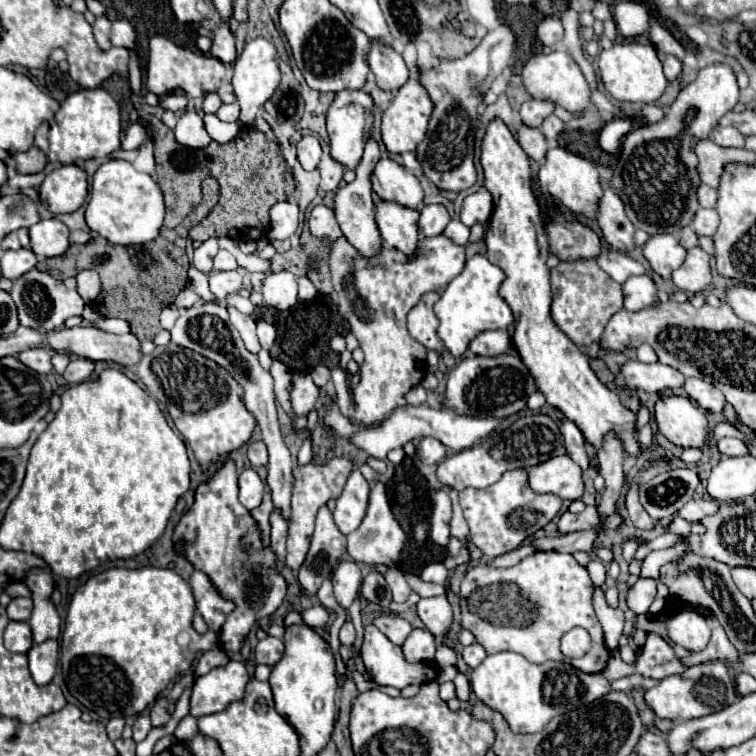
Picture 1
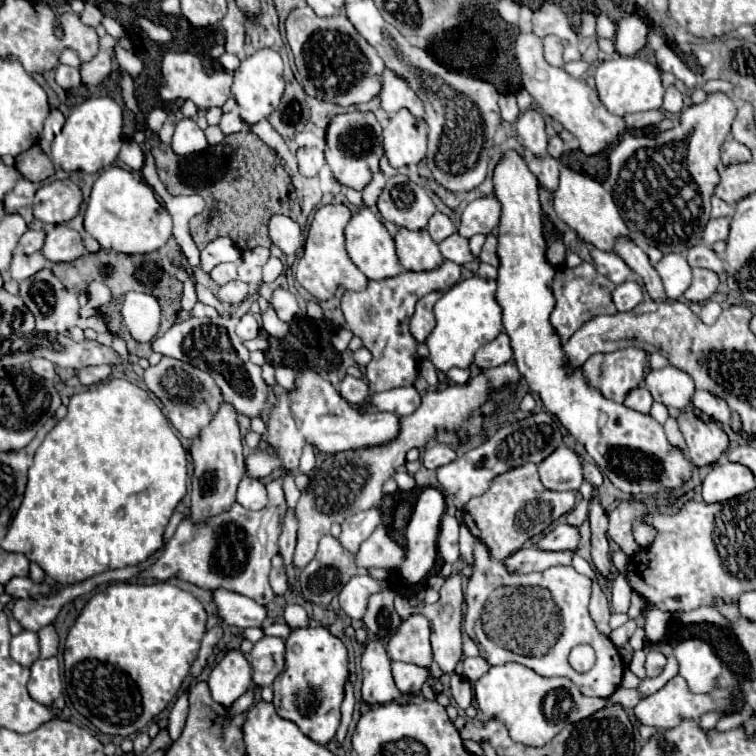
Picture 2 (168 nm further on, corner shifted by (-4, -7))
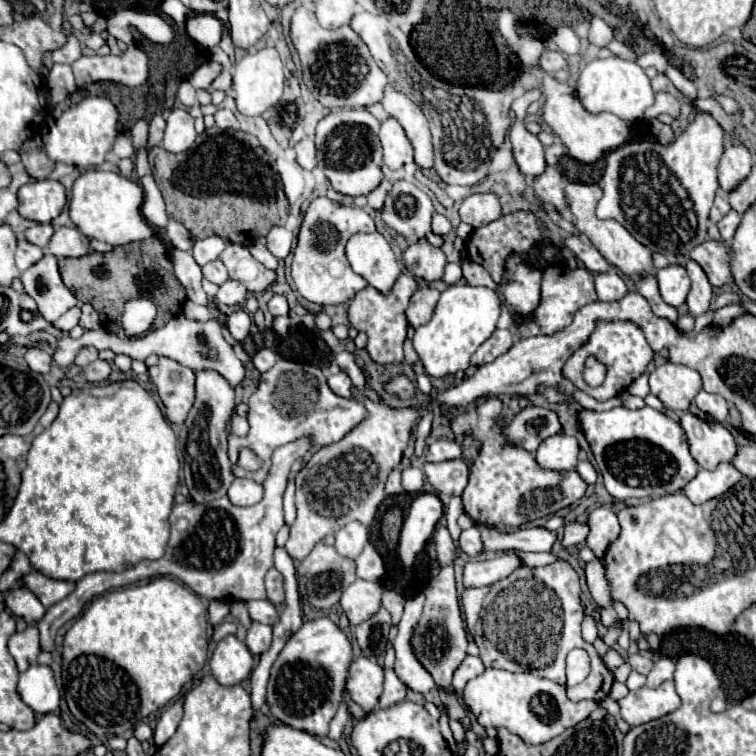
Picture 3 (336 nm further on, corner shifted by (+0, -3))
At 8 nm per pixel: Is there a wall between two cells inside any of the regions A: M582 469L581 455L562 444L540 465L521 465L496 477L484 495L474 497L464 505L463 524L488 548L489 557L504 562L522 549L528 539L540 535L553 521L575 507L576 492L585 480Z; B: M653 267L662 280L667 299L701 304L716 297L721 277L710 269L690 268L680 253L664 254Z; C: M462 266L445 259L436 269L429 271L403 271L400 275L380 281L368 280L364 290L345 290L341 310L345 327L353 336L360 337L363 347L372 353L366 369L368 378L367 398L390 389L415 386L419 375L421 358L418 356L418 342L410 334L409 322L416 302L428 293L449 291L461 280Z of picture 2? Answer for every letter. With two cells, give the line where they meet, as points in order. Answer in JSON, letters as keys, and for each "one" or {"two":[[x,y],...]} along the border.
{"A":{"two":[[537,465],[536,470],[539,481],[546,488],[575,492]]},"B":{"two":[[693,268],[691,282],[684,290],[683,298]]},"C":"one"}

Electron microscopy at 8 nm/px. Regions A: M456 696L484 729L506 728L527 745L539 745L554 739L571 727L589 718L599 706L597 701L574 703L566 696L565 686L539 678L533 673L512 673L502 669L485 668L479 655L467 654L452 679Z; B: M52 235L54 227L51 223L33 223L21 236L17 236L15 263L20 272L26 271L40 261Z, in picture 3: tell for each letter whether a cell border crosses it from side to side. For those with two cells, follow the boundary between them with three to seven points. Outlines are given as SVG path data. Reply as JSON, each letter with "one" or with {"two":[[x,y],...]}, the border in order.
{"A":{"two":[[485,668],[463,687],[460,696]]},"B":{"two":[[22,234],[29,242],[36,244],[43,251]]}}

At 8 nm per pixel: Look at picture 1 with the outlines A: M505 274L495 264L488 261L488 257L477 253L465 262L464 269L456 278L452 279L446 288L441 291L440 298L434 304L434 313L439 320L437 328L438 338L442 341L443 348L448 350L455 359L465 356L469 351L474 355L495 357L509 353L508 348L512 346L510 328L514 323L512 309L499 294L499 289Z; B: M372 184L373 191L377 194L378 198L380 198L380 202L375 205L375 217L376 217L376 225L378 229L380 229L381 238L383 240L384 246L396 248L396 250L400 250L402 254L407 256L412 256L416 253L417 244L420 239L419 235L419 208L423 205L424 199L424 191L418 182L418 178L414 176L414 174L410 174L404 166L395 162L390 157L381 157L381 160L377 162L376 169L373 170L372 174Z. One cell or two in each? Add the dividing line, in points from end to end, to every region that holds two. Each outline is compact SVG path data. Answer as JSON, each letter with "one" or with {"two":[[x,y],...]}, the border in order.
{"A":{"two":[[509,330],[484,330],[468,344],[469,350]]},"B":{"two":[[381,201],[395,201],[405,207],[417,210]]}}

